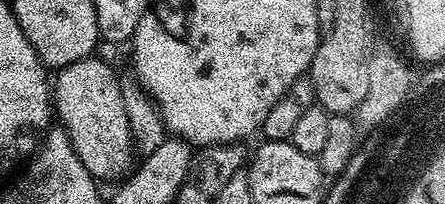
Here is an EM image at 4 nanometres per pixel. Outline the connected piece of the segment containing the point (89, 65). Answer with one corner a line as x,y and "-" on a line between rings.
93,56
62,67
54,78
54,114
93,178
115,183
133,169
134,143
122,100
122,78
110,63

